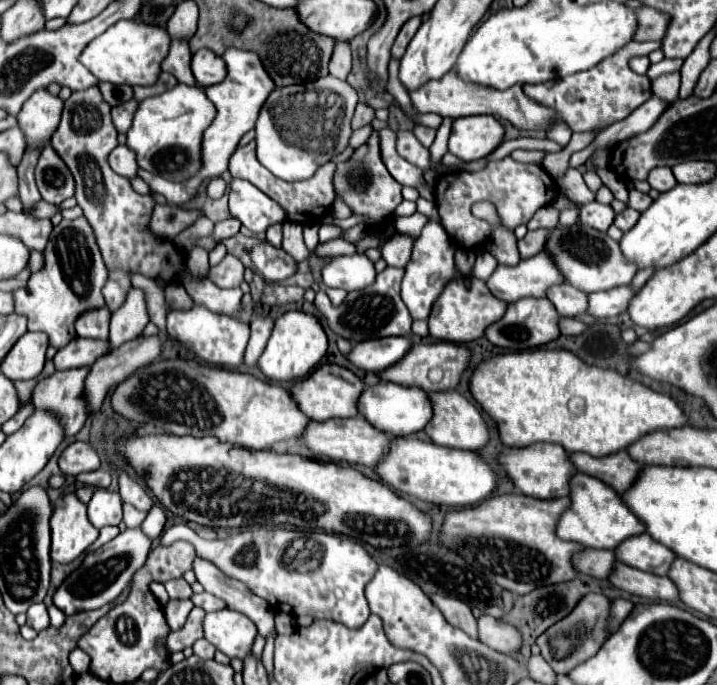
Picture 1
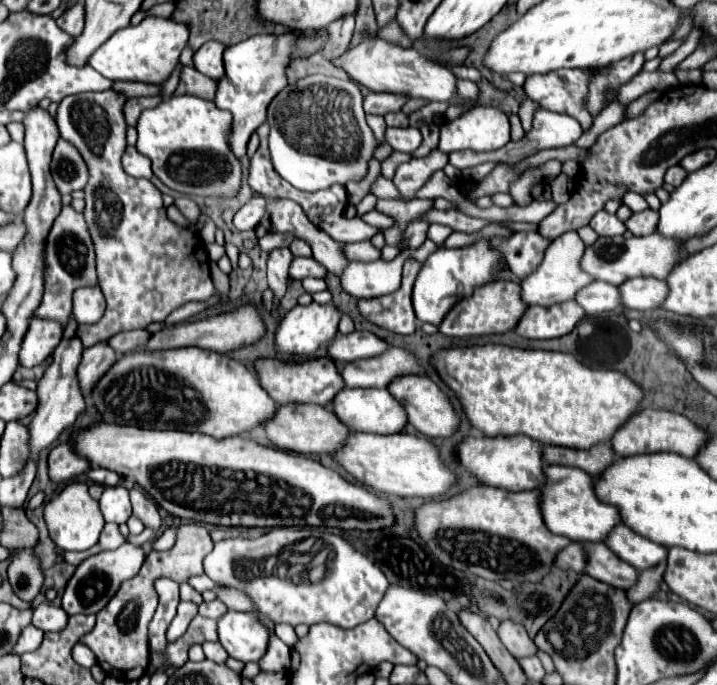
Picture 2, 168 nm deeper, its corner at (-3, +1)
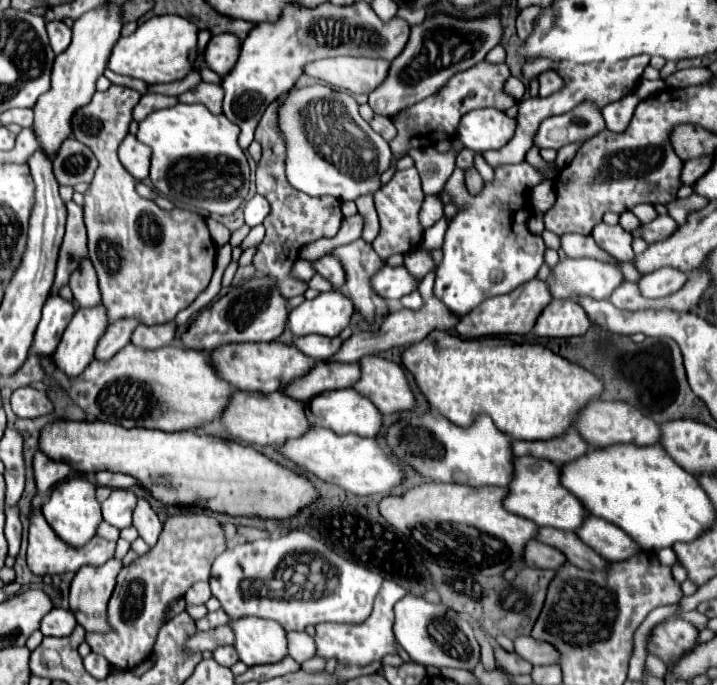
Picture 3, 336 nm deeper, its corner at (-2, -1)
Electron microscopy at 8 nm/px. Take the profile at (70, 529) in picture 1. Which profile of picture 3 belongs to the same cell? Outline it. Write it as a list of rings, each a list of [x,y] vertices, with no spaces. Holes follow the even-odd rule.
[[[70,478],[60,482],[52,494],[50,500],[42,506],[42,514],[46,518],[46,522],[52,526],[52,530],[72,548],[84,548],[94,536],[96,530],[102,522],[102,512],[100,512],[100,504],[94,496],[96,486],[90,484],[88,480],[82,478]]]

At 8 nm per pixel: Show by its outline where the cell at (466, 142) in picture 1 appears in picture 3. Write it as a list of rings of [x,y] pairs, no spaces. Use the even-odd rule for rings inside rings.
[[[482,108],[462,116],[456,138],[470,150],[484,152],[504,146],[516,128],[516,120],[508,118],[502,110]]]

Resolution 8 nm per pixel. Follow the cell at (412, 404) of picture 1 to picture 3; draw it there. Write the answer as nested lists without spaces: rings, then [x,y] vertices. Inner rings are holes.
[[[332,390],[318,394],[308,402],[308,418],[312,418],[314,426],[334,430],[336,434],[358,434],[364,438],[376,438],[382,428],[380,410],[356,390]]]

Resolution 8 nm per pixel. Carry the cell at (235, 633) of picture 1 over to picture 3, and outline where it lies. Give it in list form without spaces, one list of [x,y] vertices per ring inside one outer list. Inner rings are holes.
[[[246,616],[230,620],[228,626],[234,632],[234,648],[238,658],[246,666],[278,662],[288,654],[286,632],[278,622]]]

